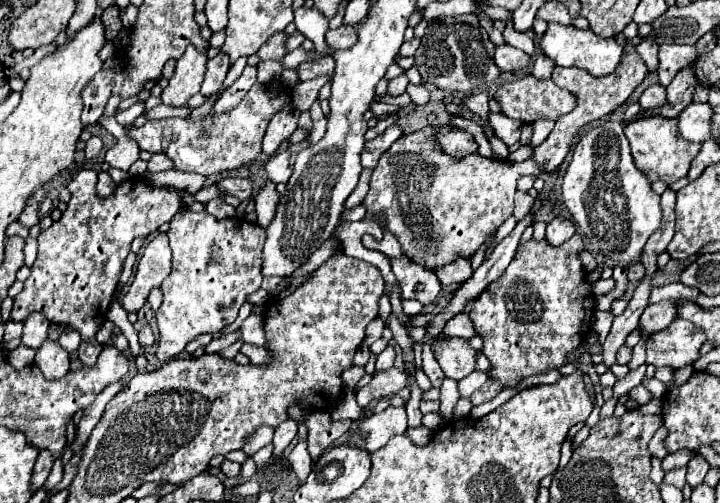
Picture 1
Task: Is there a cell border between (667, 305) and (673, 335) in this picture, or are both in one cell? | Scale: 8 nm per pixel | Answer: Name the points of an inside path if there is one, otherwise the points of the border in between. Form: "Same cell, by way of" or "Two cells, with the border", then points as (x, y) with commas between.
Two cells, with the border (645, 338), (650, 337), (652, 334), (655, 334), (656, 332), (660, 332), (660, 330), (665, 330), (677, 317)

